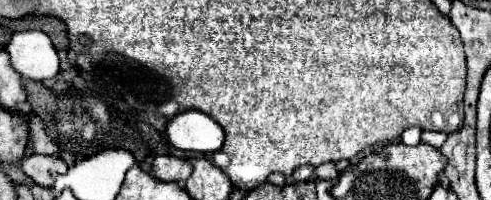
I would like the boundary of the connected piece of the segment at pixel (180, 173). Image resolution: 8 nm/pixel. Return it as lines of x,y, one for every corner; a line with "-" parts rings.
159,155
153,161
153,173
161,181
177,181
185,183
193,173
193,163
189,159
179,159
173,155

